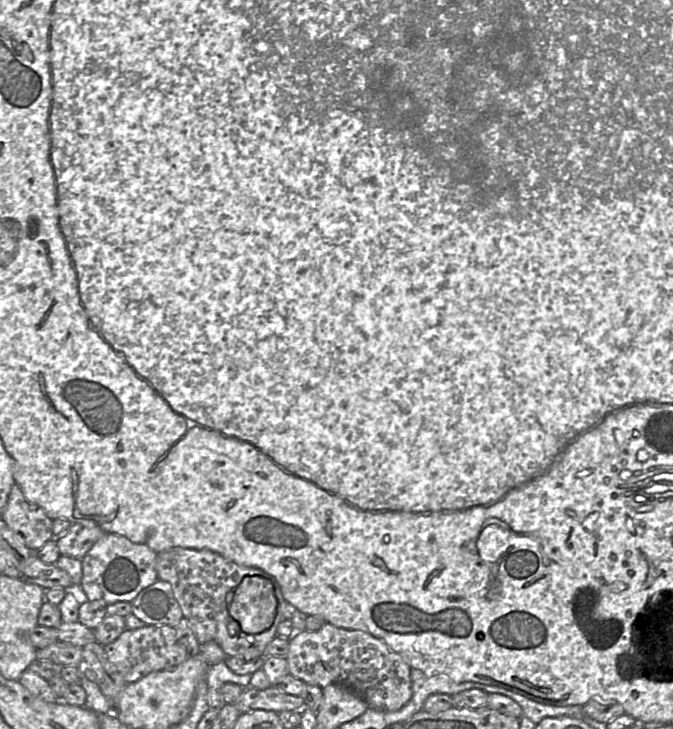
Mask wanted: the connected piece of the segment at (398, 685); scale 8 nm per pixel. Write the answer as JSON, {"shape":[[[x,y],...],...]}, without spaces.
{"shape":[[[325,623],[319,630],[295,632],[286,655],[289,673],[321,688],[341,684],[361,697],[368,708],[393,712],[412,697],[411,667],[382,640],[362,630]]]}

